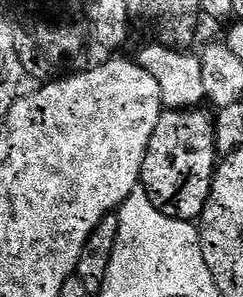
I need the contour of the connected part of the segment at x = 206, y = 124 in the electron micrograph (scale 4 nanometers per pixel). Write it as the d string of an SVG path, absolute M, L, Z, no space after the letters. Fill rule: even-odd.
M204 108L165 109L158 124L154 124L154 136L150 136L150 144L146 148L140 186L146 196L150 196L150 204L154 204L158 212L174 220L195 223L206 208L217 165L216 123L213 115L208 115Z

